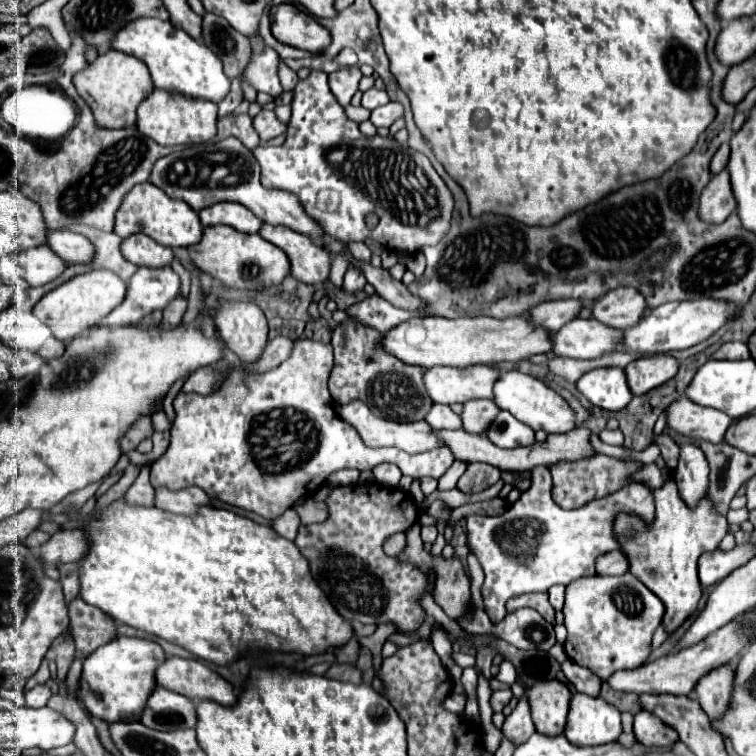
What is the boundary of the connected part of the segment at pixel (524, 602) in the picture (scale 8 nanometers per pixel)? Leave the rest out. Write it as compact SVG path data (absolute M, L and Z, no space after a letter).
M526 593L526 595L520 595L520 597L512 597L512 599L506 603L506 609L508 609L508 611L516 611L516 609L522 609L522 607L532 607L532 609L536 609L548 623L554 623L554 609L552 609L552 605L548 603L548 595L546 595L546 593Z

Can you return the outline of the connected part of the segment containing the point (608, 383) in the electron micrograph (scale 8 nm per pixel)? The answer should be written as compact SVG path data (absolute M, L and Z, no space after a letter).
M604 367L588 371L576 383L576 389L596 407L608 411L620 411L634 397L626 385L624 369Z

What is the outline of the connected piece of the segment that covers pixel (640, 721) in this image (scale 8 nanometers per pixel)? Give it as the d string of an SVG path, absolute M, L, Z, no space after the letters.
M644 711L634 715L634 735L646 747L670 747L678 741L678 733L670 725Z

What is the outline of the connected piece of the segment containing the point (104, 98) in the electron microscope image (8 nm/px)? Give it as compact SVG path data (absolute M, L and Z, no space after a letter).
M110 49L98 55L94 63L90 63L84 71L80 71L74 77L74 85L80 97L84 97L84 101L86 101L86 95L94 99L94 103L100 109L100 111L92 111L94 119L98 125L108 129L122 129L122 127L136 125L138 105L154 91L154 83L150 79L150 71L146 63L134 55L128 55L116 49Z

